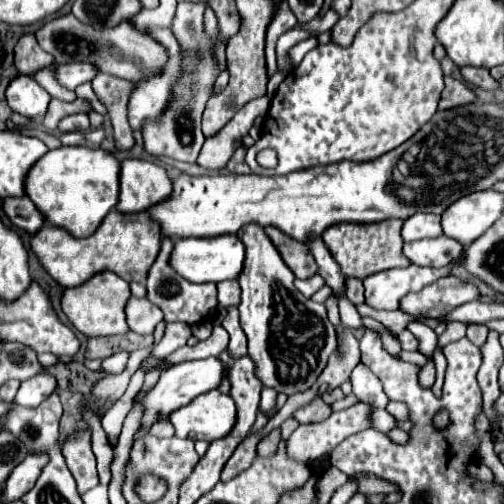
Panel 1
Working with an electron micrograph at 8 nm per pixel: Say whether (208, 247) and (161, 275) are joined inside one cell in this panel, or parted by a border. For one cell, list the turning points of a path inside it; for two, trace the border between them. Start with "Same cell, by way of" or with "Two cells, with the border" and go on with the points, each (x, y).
Two cells, with the border (174, 239), (173, 249), (170, 251), (168, 261), (170, 269), (173, 269), (174, 273), (179, 274), (179, 276), (182, 276), (189, 282), (216, 283)

